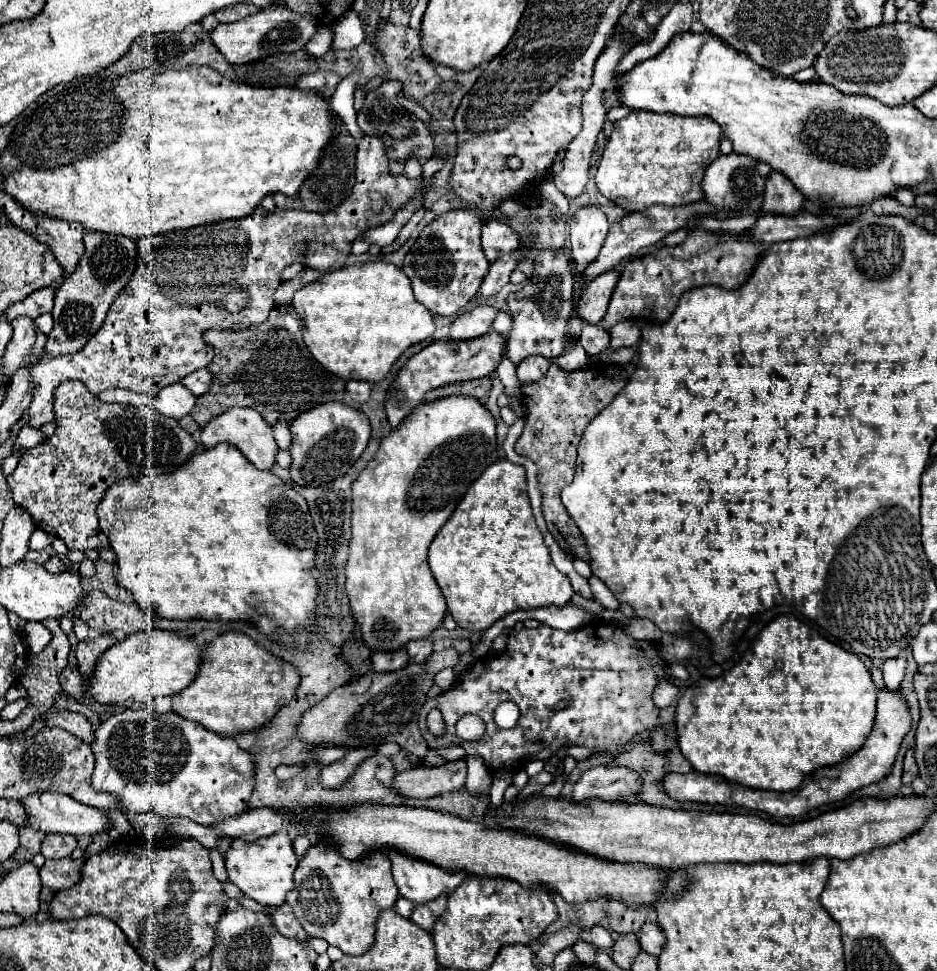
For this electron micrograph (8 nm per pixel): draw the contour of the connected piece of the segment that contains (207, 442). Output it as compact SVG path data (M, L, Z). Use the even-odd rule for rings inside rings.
M233 407L229 411L225 411L223 415L215 417L213 421L209 421L201 429L201 443L205 449L215 447L217 443L235 445L247 457L247 461L253 463L257 469L271 469L271 465L275 463L275 455L277 455L277 443L275 443L271 431L273 429L259 417L257 411L245 409L245 407Z

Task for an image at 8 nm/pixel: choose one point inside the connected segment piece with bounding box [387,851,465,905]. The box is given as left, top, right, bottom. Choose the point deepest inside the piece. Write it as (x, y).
(418, 881)

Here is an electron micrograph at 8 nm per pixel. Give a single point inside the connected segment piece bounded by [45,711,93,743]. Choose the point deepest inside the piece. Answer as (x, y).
(73, 722)

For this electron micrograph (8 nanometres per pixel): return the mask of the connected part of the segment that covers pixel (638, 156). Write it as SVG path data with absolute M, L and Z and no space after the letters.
M633 111L629 117L615 123L615 133L611 133L607 147L603 151L595 183L601 195L605 195L615 205L623 207L629 213L643 211L651 205L689 205L703 199L701 181L705 175L705 167L709 167L719 157L719 141L721 129L717 129L715 121L707 117L677 117L669 113L649 113L649 111Z

